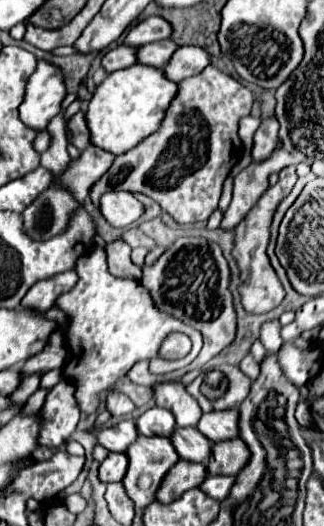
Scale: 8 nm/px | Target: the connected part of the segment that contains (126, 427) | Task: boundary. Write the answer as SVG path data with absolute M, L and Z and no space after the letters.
M124 419L124 421L118 421L110 427L100 429L96 435L96 441L98 441L98 445L102 445L110 453L124 453L134 443L136 437L138 437L136 421Z

